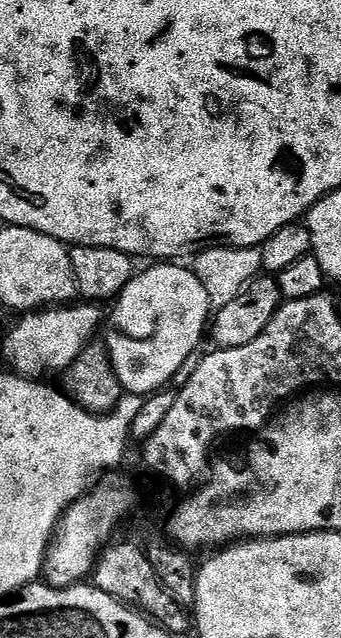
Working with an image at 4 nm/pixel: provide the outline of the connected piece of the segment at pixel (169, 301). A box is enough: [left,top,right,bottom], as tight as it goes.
[107,261,211,397]

